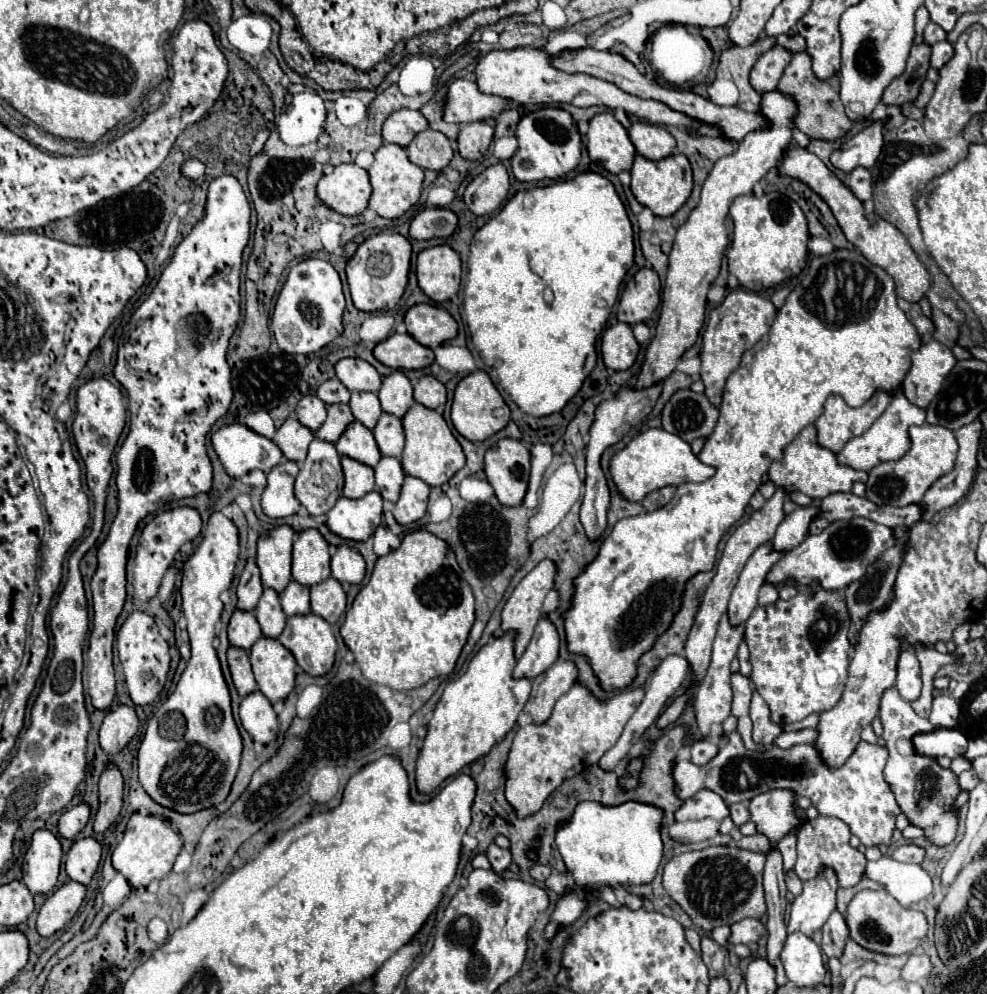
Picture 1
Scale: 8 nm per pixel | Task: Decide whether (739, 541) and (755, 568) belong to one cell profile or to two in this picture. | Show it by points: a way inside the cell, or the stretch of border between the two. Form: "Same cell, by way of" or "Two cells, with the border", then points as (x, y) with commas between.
Two cells, with the border (727, 614), (731, 594), (746, 563), (758, 547), (771, 542)

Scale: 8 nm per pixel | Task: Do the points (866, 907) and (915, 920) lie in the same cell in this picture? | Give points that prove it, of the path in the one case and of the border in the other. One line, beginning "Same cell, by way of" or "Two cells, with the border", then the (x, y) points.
Same cell, by way of (890, 919)

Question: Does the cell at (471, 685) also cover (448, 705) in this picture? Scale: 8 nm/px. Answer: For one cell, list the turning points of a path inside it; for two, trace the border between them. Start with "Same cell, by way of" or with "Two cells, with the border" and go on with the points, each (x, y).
Same cell, by way of (469, 692)

